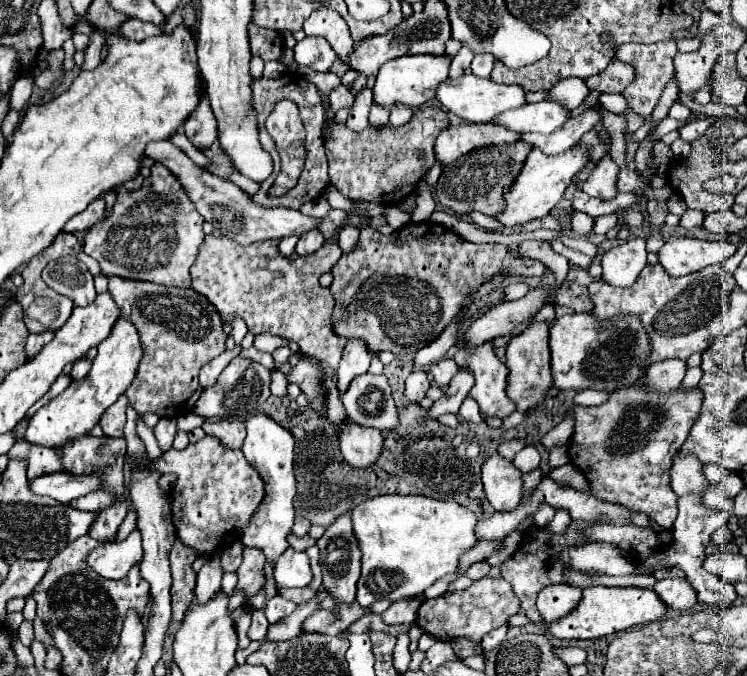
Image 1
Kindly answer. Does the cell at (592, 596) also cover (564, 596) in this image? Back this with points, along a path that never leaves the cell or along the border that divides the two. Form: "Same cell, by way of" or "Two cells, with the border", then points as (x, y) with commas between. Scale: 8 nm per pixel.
Two cells, with the border (543, 623), (557, 621), (558, 618), (564, 617), (567, 613), (570, 613), (570, 610), (573, 610), (577, 606), (578, 600), (581, 600), (582, 591)

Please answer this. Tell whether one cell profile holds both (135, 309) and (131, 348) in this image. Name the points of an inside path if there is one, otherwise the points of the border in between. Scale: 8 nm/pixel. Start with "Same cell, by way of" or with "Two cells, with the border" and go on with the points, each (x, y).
Two cells, with the border (120, 317), (124, 317), (135, 325), (141, 347), (143, 348), (143, 358), (137, 367), (137, 374), (129, 388), (125, 391), (125, 394)

